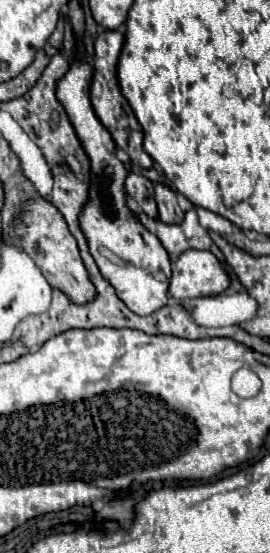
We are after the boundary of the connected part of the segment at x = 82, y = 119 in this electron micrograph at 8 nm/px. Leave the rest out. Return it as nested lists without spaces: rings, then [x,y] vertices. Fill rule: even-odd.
[[[74,58],[66,74],[56,84],[56,98],[64,106],[76,130],[76,136],[90,160],[88,200],[78,216],[78,222],[88,242],[88,250],[96,260],[104,280],[112,284],[116,296],[132,312],[146,316],[168,304],[168,284],[170,284],[172,264],[160,240],[140,224],[140,220],[126,204],[124,180],[128,176],[128,170],[116,156],[116,144],[112,140],[112,134],[94,114],[94,108],[90,104],[90,82],[92,82],[92,66],[84,58]]]

